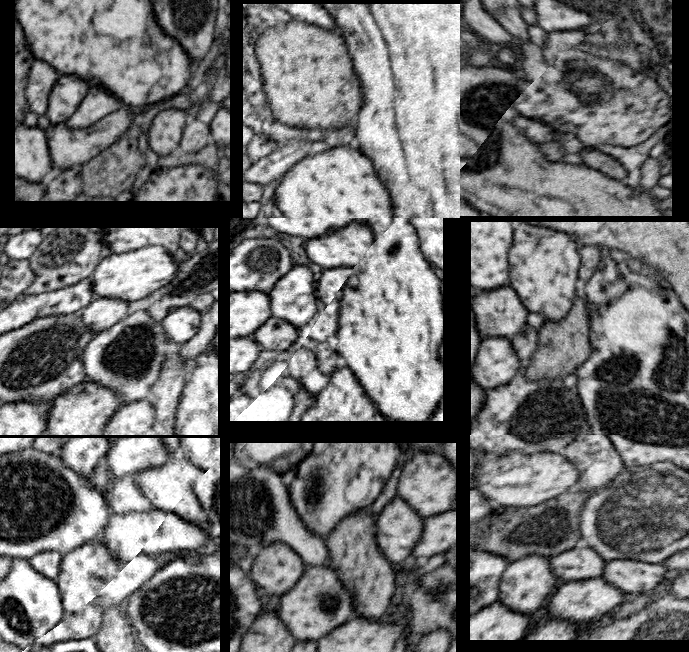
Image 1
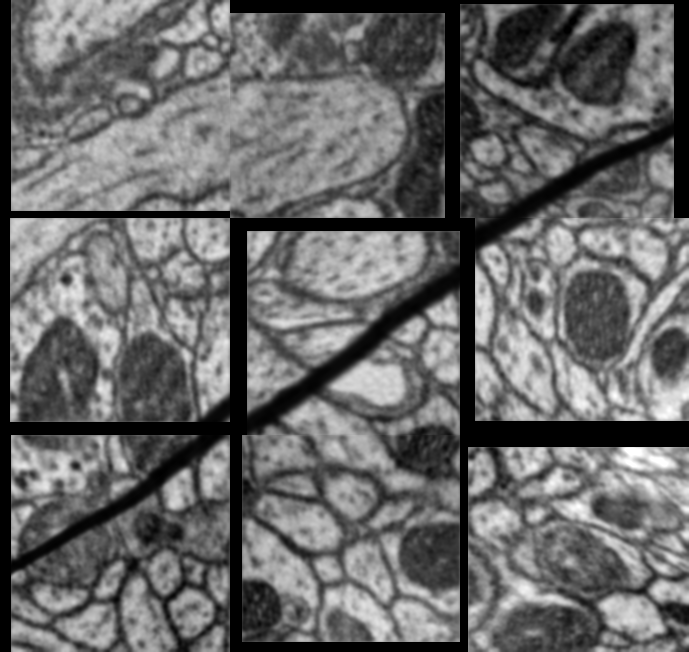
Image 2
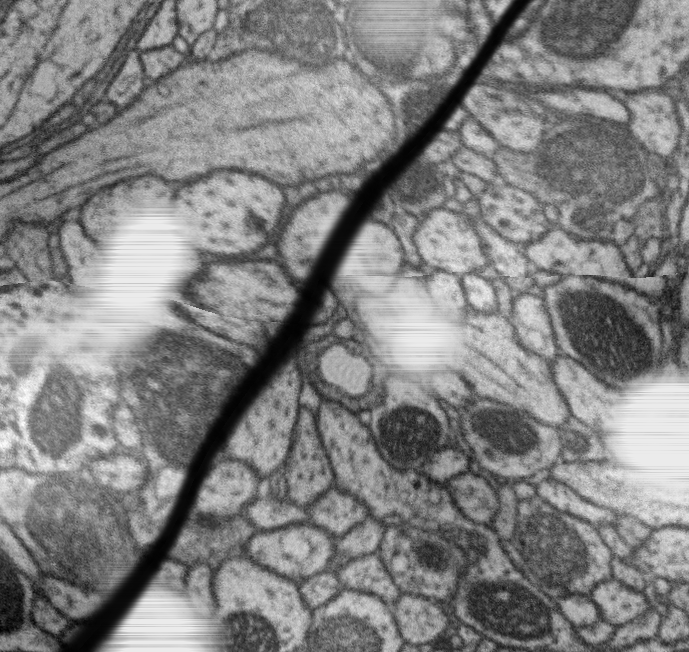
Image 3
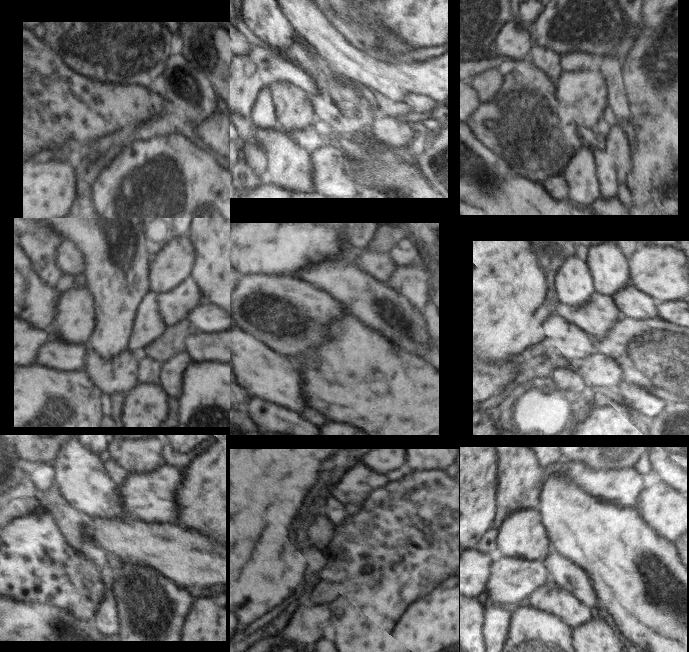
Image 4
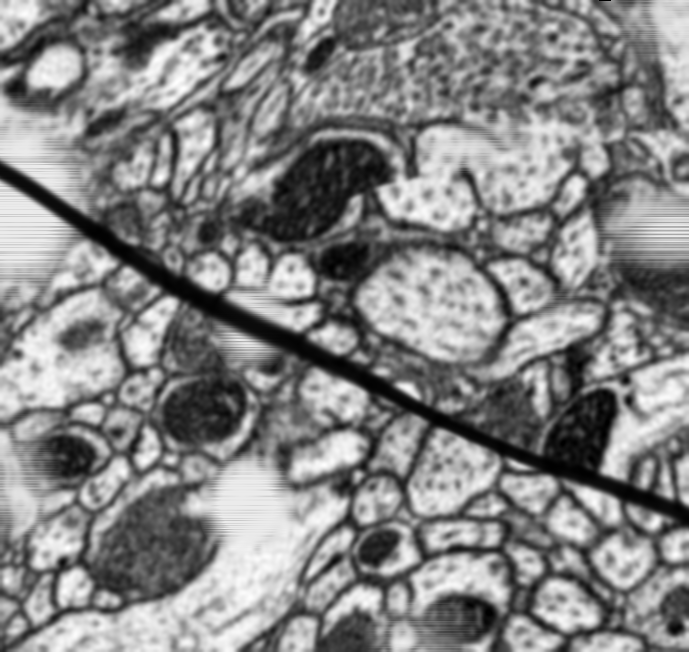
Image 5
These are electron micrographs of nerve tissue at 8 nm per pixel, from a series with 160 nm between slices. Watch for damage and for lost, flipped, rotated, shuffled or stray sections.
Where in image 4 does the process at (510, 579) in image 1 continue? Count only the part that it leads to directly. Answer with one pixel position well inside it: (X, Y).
(122, 373)

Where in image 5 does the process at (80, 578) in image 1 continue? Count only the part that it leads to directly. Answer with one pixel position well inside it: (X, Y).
(142, 543)

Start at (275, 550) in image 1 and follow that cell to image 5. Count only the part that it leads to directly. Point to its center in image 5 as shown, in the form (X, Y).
(378, 499)

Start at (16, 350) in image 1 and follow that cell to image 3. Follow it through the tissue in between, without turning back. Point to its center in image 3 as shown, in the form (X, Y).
(610, 331)

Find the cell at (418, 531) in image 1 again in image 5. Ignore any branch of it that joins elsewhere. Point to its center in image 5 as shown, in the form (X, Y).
(530, 493)

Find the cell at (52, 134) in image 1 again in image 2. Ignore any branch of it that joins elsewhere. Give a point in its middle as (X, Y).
(669, 172)

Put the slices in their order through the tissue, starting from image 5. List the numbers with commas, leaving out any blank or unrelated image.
5, 4, 3, 2, 1

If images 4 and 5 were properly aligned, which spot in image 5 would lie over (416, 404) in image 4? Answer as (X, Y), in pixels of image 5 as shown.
(8, 380)

